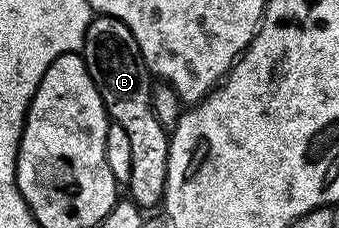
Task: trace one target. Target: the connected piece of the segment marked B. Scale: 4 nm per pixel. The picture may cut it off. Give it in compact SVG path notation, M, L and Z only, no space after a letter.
M94 16L86 29L86 39L82 42L80 53L92 76L92 84L96 84L96 92L100 92L100 100L111 123L124 128L132 144L129 201L141 206L143 211L153 211L150 209L161 203L164 192L170 139L168 132L152 112L152 75L146 67L140 48L123 22L115 18Z

